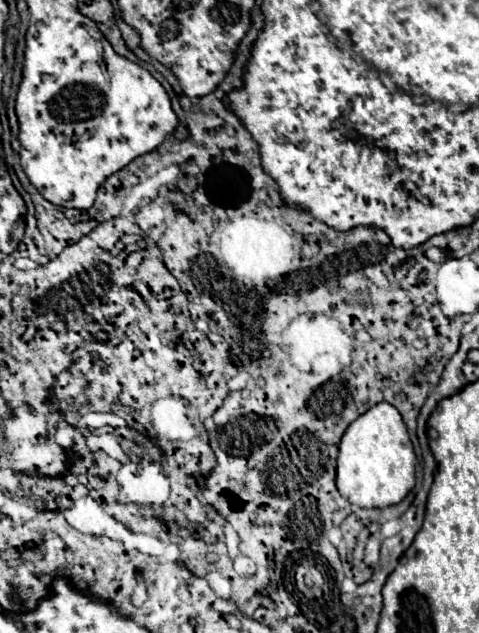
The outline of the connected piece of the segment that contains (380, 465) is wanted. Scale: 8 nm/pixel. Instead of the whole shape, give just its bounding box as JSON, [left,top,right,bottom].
[336,402,416,508]

